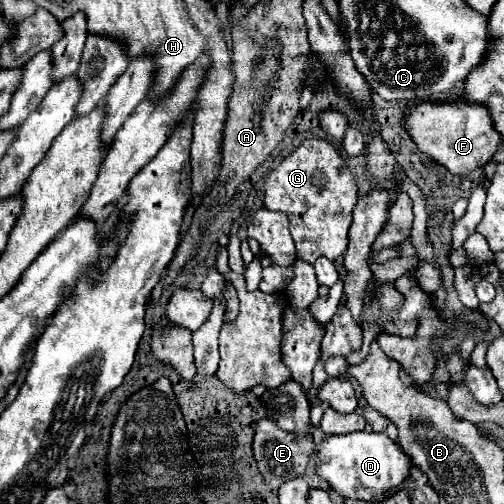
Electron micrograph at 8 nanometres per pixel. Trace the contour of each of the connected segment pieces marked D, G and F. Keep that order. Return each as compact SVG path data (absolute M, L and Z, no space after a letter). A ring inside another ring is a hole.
M382 433L328 435L316 447L316 473L344 499L372 501L378 495L394 493L410 475L410 457Z
M316 137L306 139L264 181L264 207L288 215L298 259L310 265L314 265L316 257L328 257L334 261L346 251L356 201L358 187L346 161L332 143ZM320 181L324 181L324 185L318 187Z
M422 101L418 105L414 103L404 113L404 127L422 153L430 155L450 173L460 177L466 177L476 167L486 165L494 157L500 141L500 135L492 127L488 109L480 103L466 103L466 101L454 101L454 103Z

